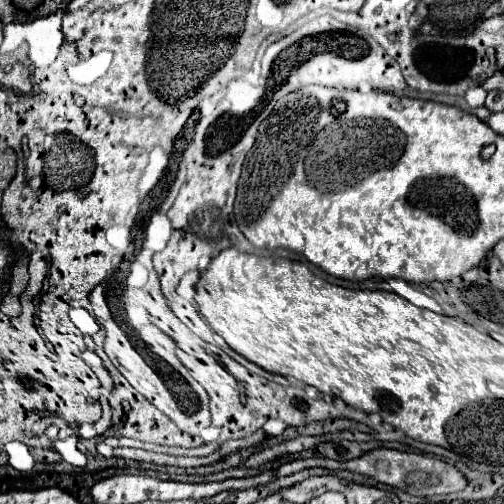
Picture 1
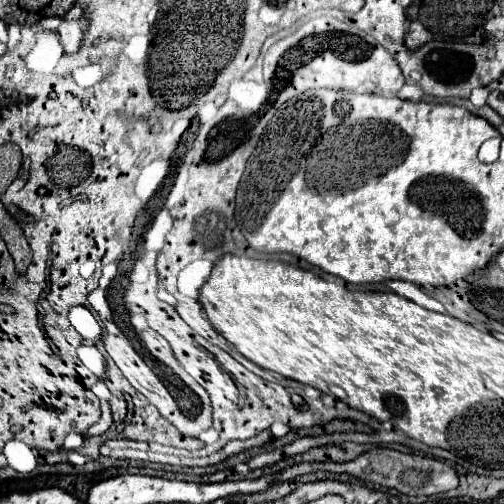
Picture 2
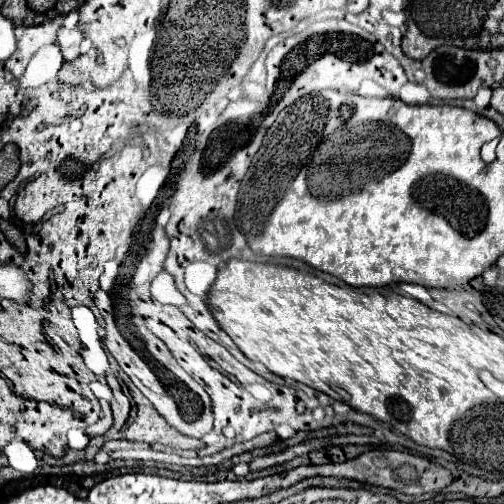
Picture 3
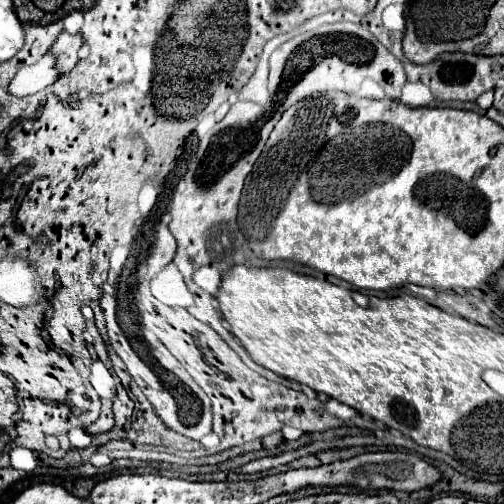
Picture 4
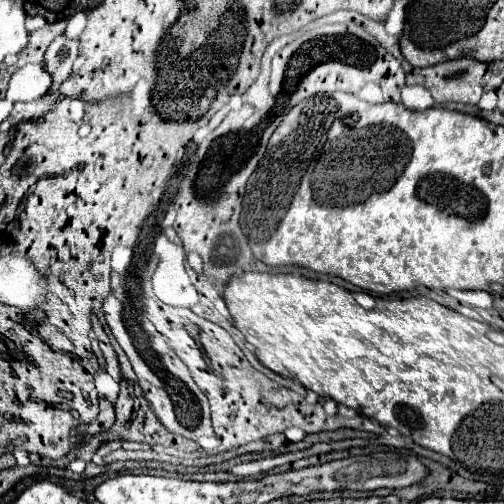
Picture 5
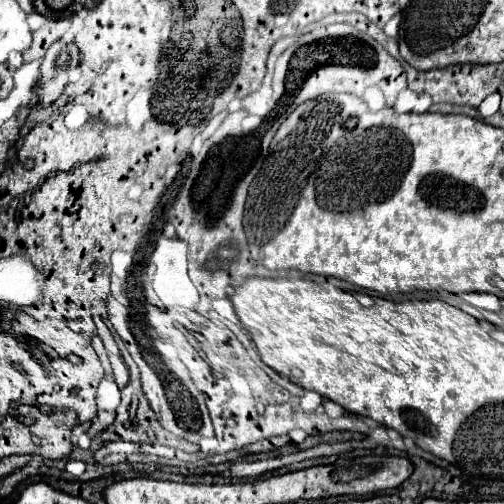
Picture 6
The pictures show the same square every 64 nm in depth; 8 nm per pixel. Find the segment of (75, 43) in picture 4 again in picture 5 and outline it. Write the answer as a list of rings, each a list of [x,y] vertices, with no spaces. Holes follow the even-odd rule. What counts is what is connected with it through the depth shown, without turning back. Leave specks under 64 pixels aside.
[[[58,36],[44,54],[44,70],[52,76],[50,92],[58,92],[60,84],[70,76],[72,64],[78,58],[78,40]]]

